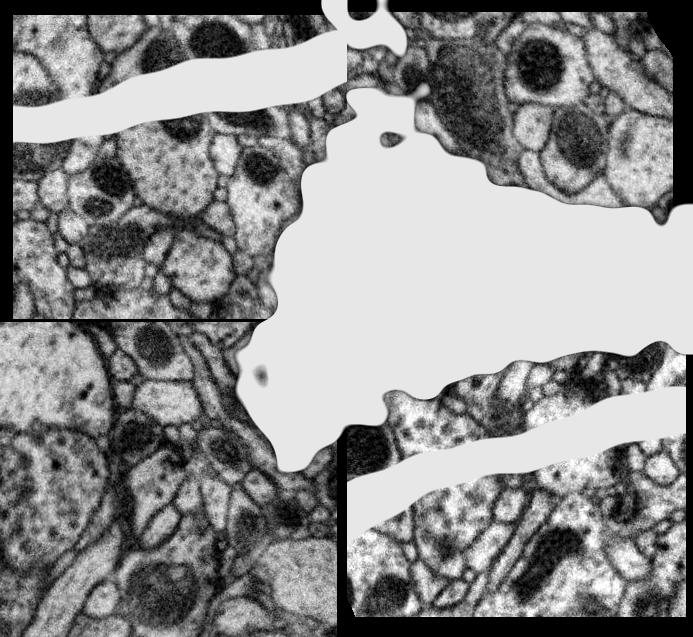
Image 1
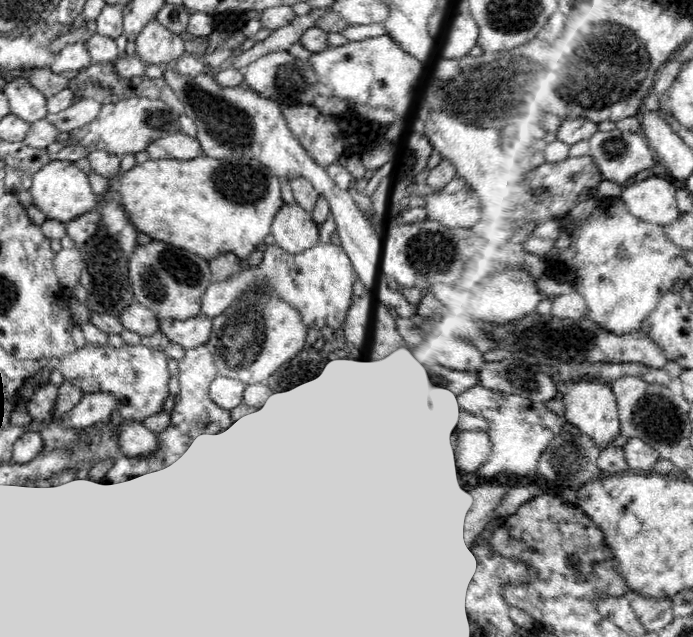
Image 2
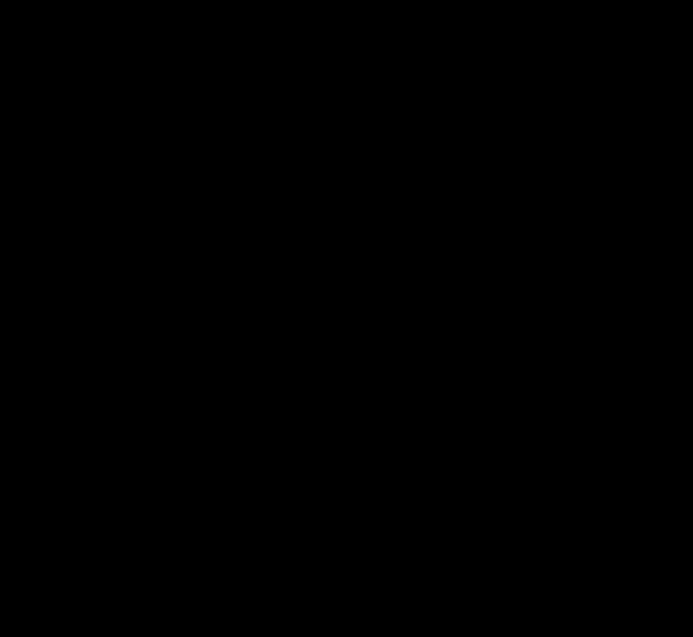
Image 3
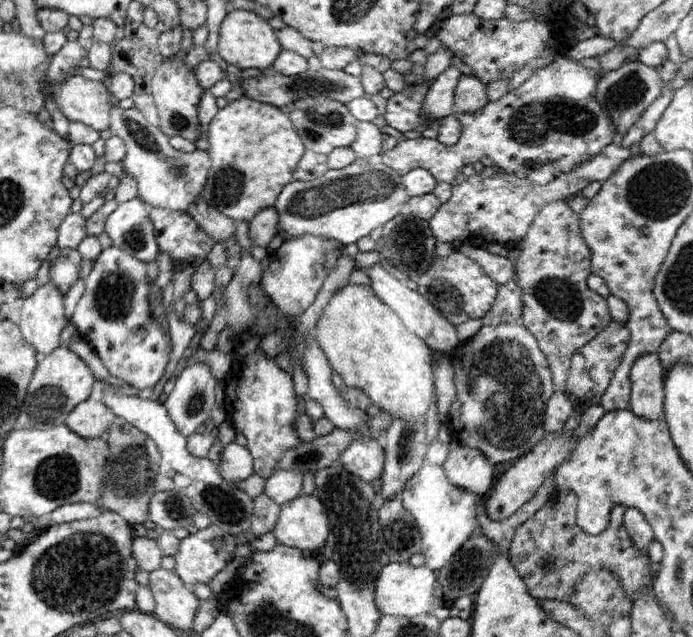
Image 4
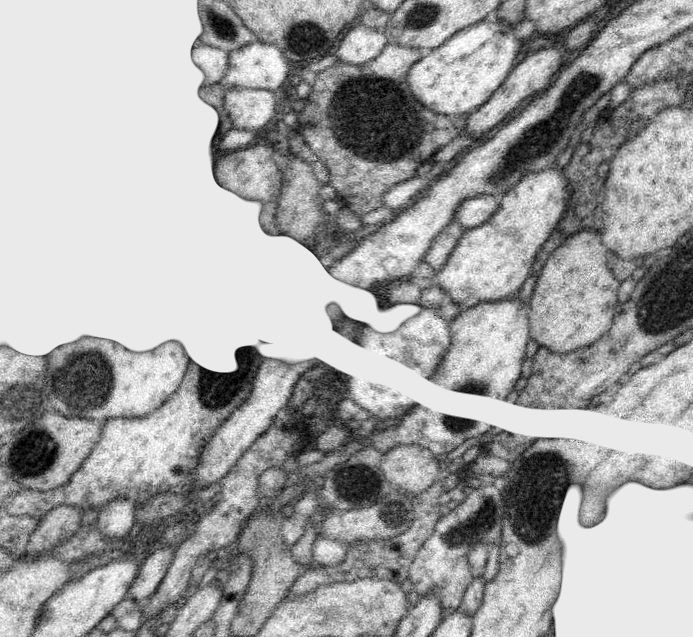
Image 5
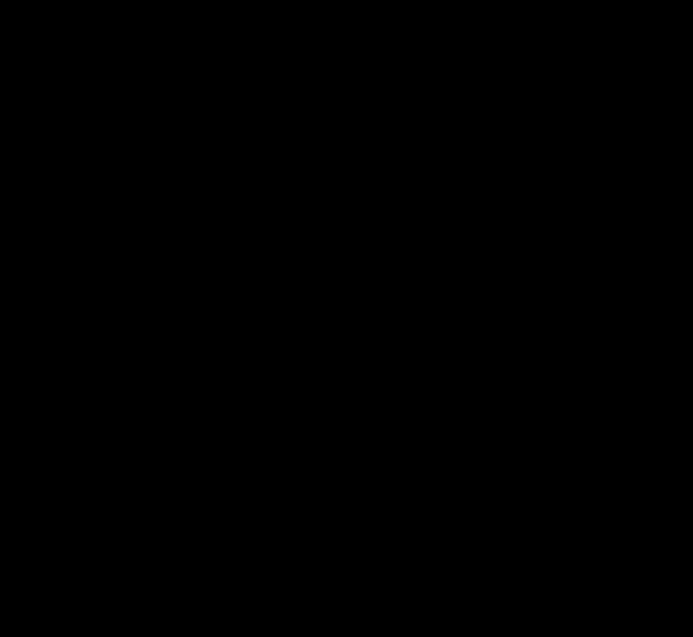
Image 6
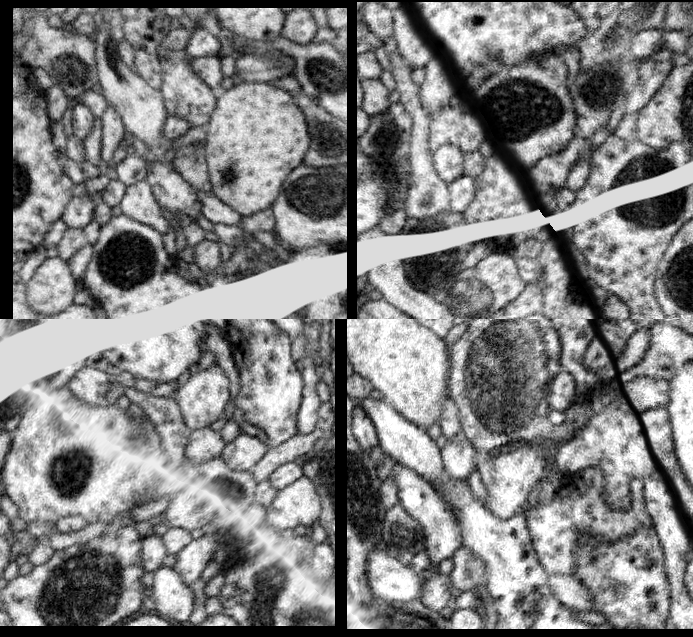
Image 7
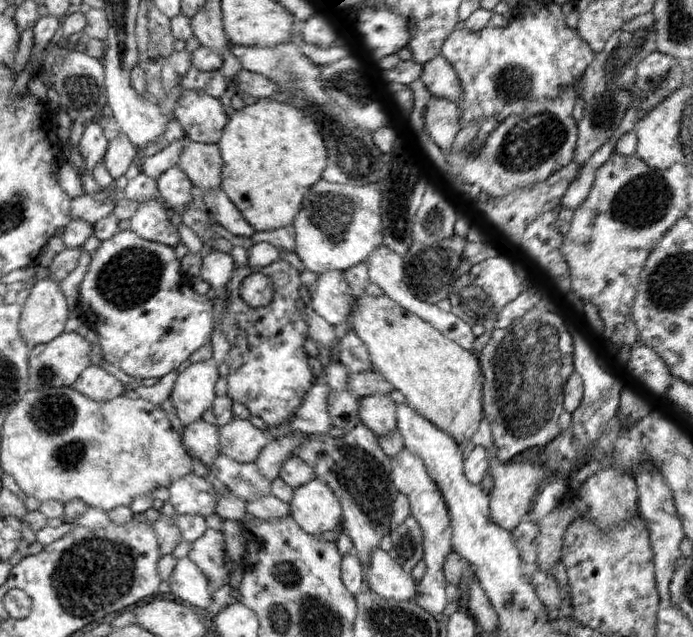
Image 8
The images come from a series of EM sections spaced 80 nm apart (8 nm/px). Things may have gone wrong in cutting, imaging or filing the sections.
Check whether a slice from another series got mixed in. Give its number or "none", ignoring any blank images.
5

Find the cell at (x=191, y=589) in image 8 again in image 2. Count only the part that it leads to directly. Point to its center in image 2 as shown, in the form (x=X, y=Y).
(x=621, y=154)

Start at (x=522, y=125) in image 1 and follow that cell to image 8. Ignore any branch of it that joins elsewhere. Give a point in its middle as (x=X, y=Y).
(x=95, y=382)

